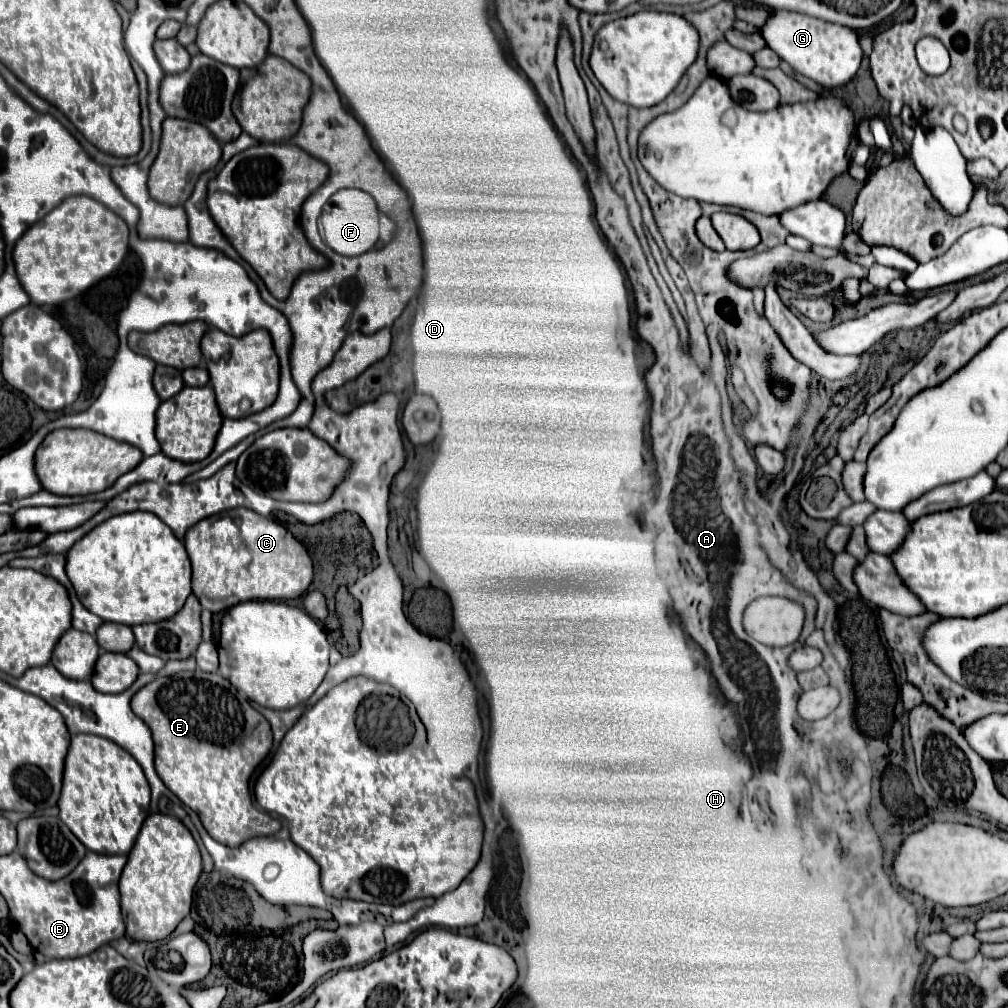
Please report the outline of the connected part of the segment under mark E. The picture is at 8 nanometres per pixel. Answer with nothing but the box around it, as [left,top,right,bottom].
[130,671,282,847]

